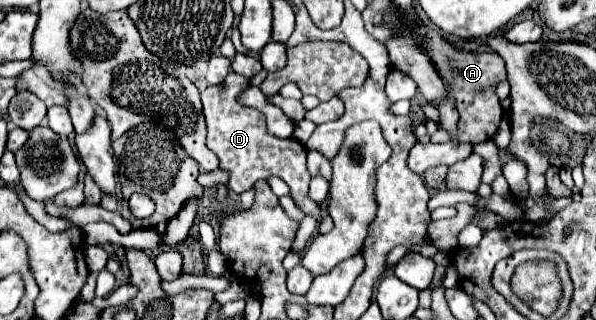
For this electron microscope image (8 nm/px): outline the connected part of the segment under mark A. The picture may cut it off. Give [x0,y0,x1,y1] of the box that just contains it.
[427,27,505,145]

